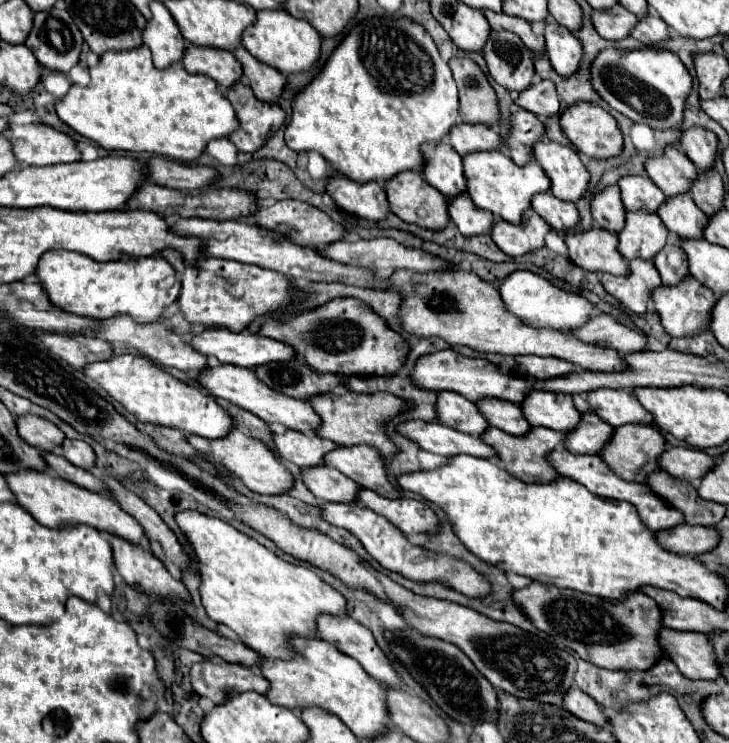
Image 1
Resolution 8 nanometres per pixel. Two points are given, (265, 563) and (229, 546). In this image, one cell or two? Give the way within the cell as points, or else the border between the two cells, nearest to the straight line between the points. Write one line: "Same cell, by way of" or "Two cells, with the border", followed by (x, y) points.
Same cell, by way of (246, 560)

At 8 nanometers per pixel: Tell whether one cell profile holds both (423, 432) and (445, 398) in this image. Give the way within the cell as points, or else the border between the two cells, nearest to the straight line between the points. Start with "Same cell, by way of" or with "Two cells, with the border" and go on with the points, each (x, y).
Two cells, with the border (438, 421), (440, 423), (443, 423), (445, 426), (451, 427), (452, 429), (457, 429), (462, 433), (469, 433), (470, 435), (481, 436)

